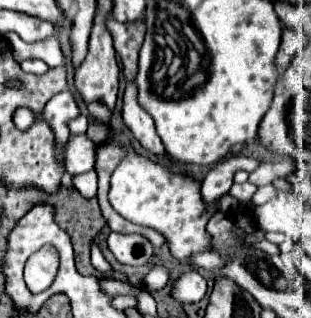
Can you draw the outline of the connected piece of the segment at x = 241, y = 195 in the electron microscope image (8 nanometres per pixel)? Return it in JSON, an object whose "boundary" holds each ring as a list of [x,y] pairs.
{"boundary":[[[245,182],[242,184],[234,183],[229,193],[239,202],[247,202],[252,199],[256,191],[257,187],[254,184]]]}

